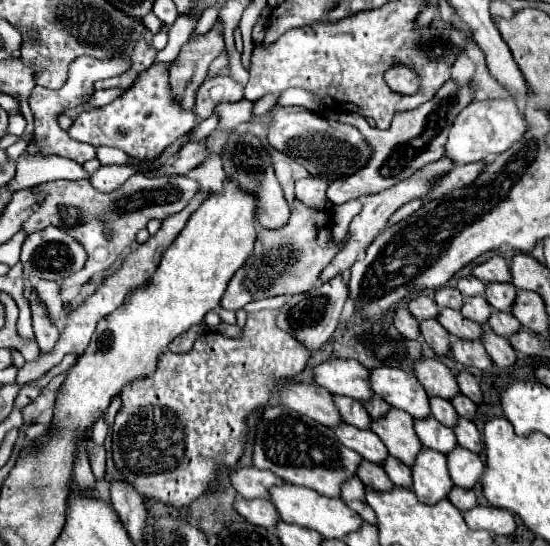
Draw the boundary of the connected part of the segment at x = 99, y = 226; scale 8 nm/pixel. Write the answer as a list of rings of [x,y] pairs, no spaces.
[[[143,174],[131,176],[123,188],[117,188],[109,194],[99,192],[91,186],[89,180],[57,180],[51,184],[37,186],[47,192],[47,198],[39,206],[39,210],[23,224],[25,232],[37,232],[47,228],[47,224],[63,228],[81,244],[85,242],[85,250],[89,254],[87,264],[83,270],[68,276],[61,285],[61,297],[65,289],[71,286],[82,286],[91,280],[93,274],[99,274],[111,264],[121,258],[121,254],[135,242],[135,234],[147,226],[151,218],[165,220],[177,212],[181,212],[187,202],[199,190],[195,180],[185,176],[161,176],[161,178],[147,178]]]

